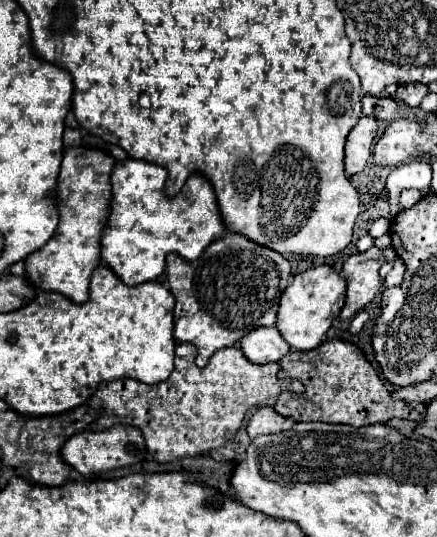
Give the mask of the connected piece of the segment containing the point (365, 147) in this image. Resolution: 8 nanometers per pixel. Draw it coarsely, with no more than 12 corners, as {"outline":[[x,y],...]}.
{"outline":[[362,116],[346,138],[348,178],[366,168],[378,124]]}

